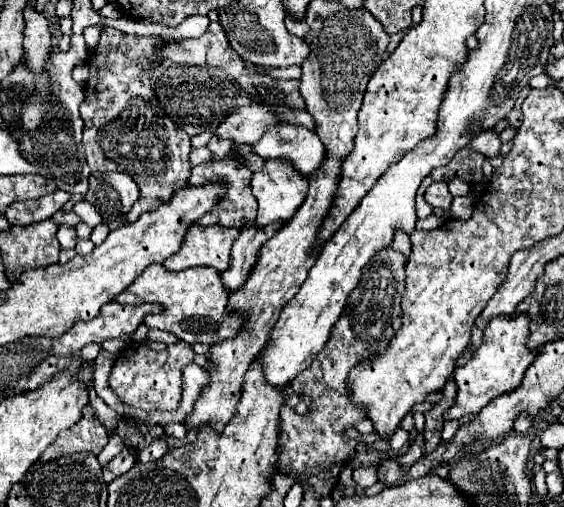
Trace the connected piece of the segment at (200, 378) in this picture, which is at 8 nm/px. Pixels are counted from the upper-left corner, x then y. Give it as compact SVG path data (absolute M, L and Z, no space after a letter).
M196 363L192 365L186 365L184 367L184 373L182 373L182 403L176 411L170 411L170 413L150 413L150 425L168 425L168 423L184 423L186 415L192 411L192 405L196 403L196 399L200 397L200 389L208 383L208 373L198 367Z

